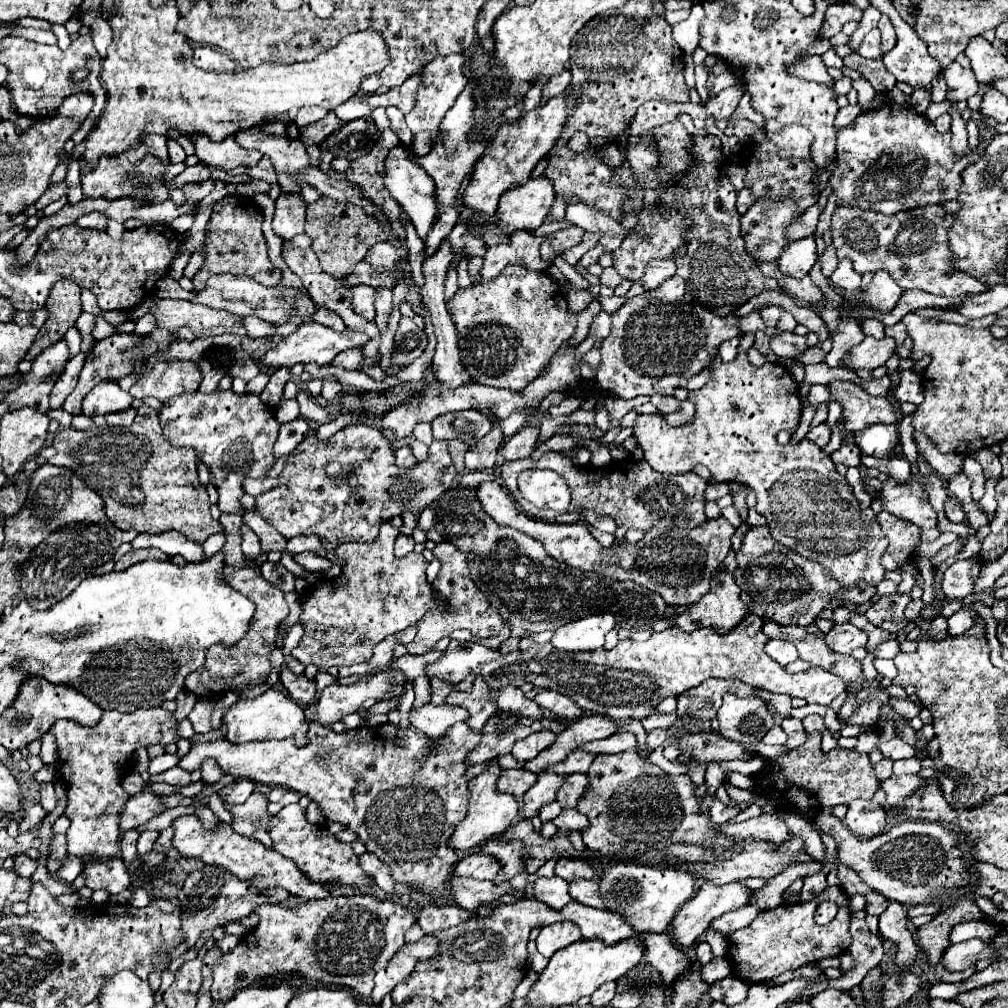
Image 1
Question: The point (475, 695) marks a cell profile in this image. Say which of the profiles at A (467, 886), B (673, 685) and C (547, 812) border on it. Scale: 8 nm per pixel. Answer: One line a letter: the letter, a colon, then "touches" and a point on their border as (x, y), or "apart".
A: apart
B: touches (484, 681)
C: apart

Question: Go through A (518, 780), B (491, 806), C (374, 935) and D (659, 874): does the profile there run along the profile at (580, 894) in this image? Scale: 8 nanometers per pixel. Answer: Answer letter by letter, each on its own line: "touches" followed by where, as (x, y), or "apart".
A: apart
B: apart
C: apart
D: touches (599, 894)

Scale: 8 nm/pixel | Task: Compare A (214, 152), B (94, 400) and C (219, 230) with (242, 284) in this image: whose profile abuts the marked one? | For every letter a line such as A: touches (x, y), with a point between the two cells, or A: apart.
A: apart
B: apart
C: touches (238, 275)

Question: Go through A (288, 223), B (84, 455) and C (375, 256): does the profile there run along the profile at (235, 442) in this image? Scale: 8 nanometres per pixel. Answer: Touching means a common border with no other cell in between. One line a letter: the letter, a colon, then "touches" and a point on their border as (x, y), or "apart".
A: apart
B: touches (171, 442)
C: apart

